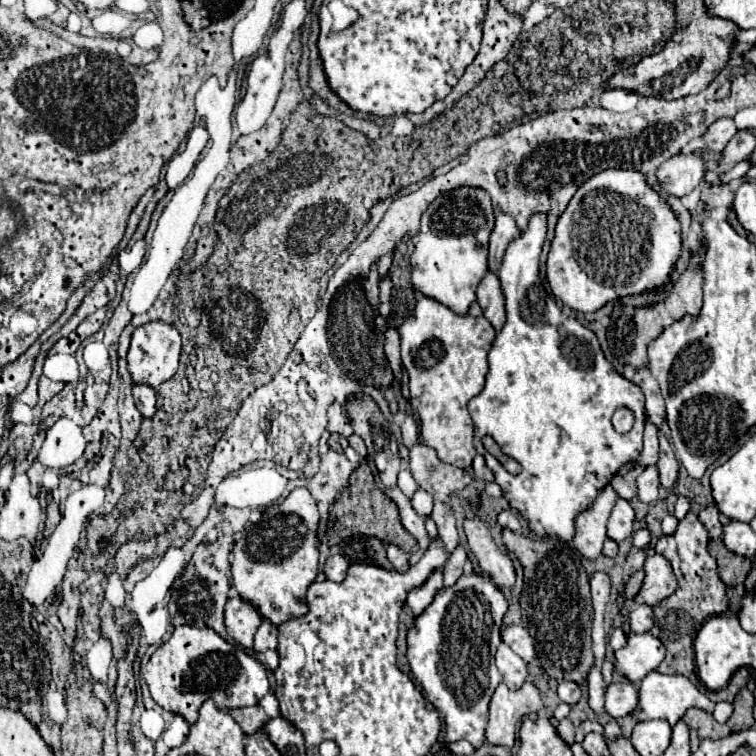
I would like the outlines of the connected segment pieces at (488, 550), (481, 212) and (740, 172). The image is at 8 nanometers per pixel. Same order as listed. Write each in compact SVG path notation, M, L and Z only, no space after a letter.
M475 517L475 519L465 519L463 529L465 529L465 535L467 535L469 549L479 559L481 571L487 573L495 585L499 585L499 587L511 587L515 583L513 563L495 545L495 541L493 541L491 531L487 529L487 525Z
M459 187L437 197L421 217L421 229L415 239L415 249L411 253L411 283L415 291L421 291L425 297L447 305L457 315L467 315L469 305L475 303L475 289L487 273L487 247L493 223L495 215L491 207L491 197L483 193L483 189Z
M743 159L743 161L741 161L741 163L737 163L731 171L723 173L719 179L721 179L721 181L725 181L725 183L729 183L729 181L731 181L731 179L735 179L735 177L743 177L749 169L751 169L751 161L749 161L749 159Z

